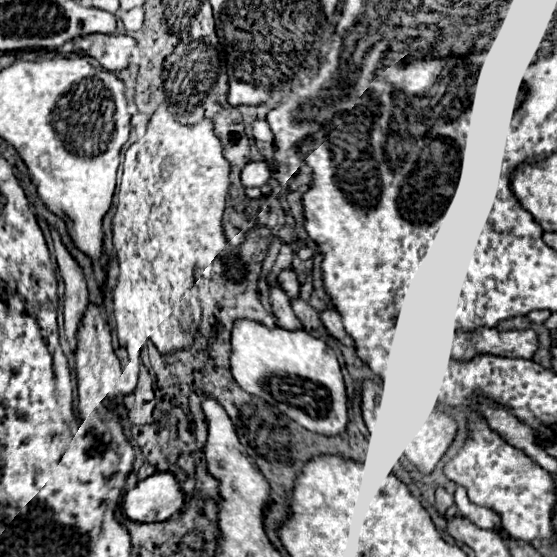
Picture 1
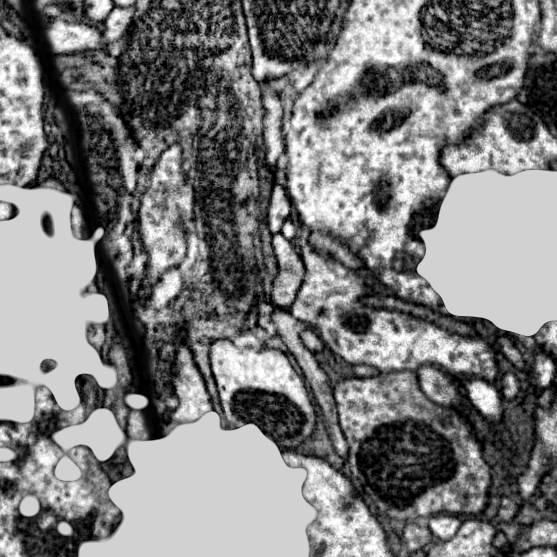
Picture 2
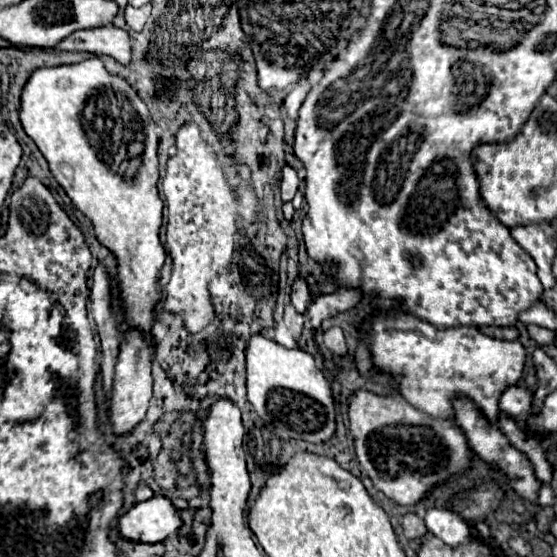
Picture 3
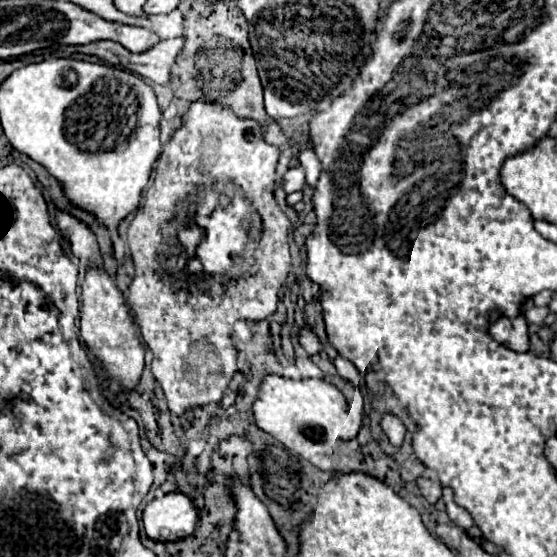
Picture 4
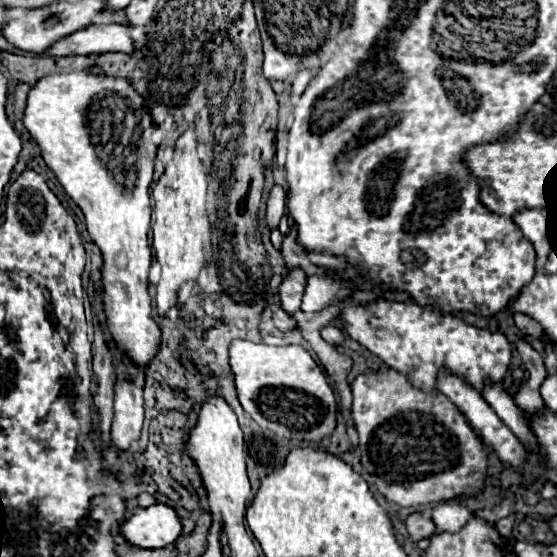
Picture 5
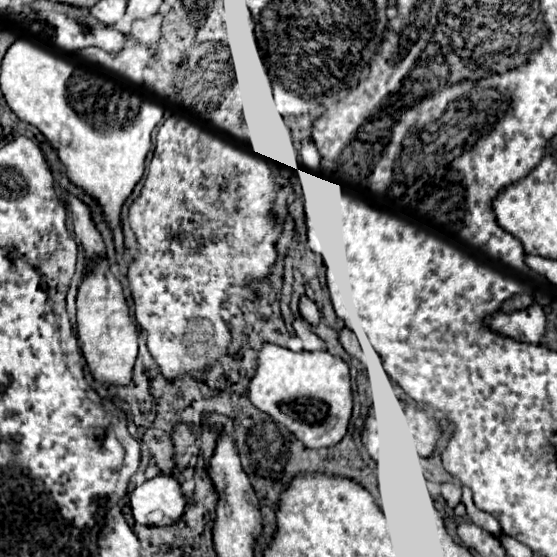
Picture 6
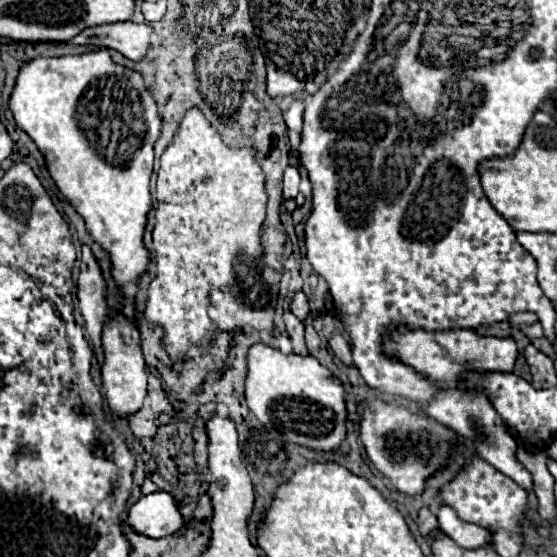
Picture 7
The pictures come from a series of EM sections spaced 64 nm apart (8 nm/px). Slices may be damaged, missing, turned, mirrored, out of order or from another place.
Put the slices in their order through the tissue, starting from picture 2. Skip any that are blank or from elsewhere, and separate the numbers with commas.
2, 5, 3, 7, 1, 6, 4

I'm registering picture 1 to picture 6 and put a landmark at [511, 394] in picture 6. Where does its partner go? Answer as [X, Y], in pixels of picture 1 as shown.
[506, 400]

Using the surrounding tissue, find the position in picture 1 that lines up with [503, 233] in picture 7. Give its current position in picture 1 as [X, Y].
[525, 231]

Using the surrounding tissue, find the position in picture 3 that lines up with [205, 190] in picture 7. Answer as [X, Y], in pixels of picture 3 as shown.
[209, 187]

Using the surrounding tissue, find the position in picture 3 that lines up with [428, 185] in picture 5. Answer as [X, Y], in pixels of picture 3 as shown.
[429, 179]

